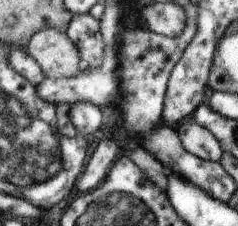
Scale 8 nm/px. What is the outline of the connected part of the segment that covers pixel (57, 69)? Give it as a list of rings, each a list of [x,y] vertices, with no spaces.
[[[42,28],[29,38],[24,49],[38,64],[45,78],[75,77],[77,69],[77,47],[64,32],[56,28]]]

